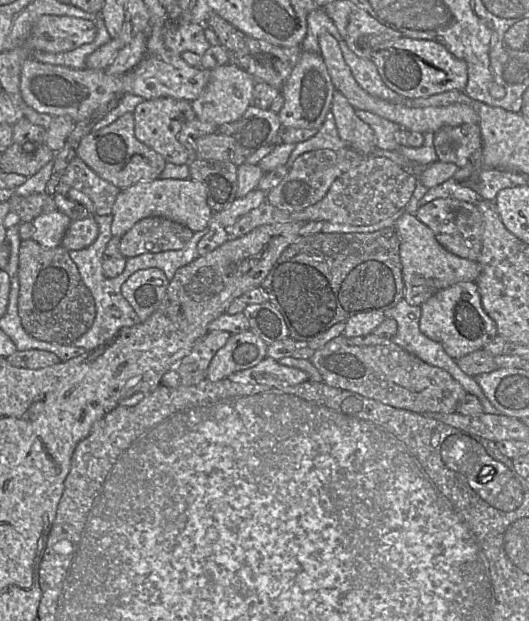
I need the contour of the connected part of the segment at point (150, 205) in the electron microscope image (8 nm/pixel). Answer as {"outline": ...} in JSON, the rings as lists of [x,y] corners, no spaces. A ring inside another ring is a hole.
{"outline":[[[191,178],[141,181],[120,190],[112,207],[111,233],[122,237],[133,225],[147,217],[160,216],[183,224],[193,232],[209,227],[214,212],[207,204],[205,186]]]}

